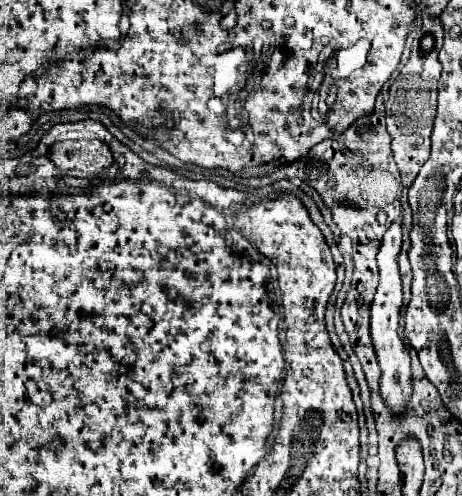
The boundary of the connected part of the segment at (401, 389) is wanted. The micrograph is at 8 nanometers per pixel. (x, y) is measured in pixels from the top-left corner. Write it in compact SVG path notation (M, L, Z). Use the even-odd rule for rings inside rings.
M402 218L394 220L392 226L386 230L380 250L376 254L376 262L378 262L378 272L380 272L380 280L378 280L378 288L370 306L370 324L372 324L372 340L374 340L374 350L382 368L382 378L380 378L380 392L384 402L394 410L400 412L410 396L412 396L412 388L410 388L410 356L408 356L408 348L402 344L400 336L398 336L398 316L400 316L400 308L404 304L404 296L402 296L402 280L400 280L400 270L398 270L398 254L402 248Z

